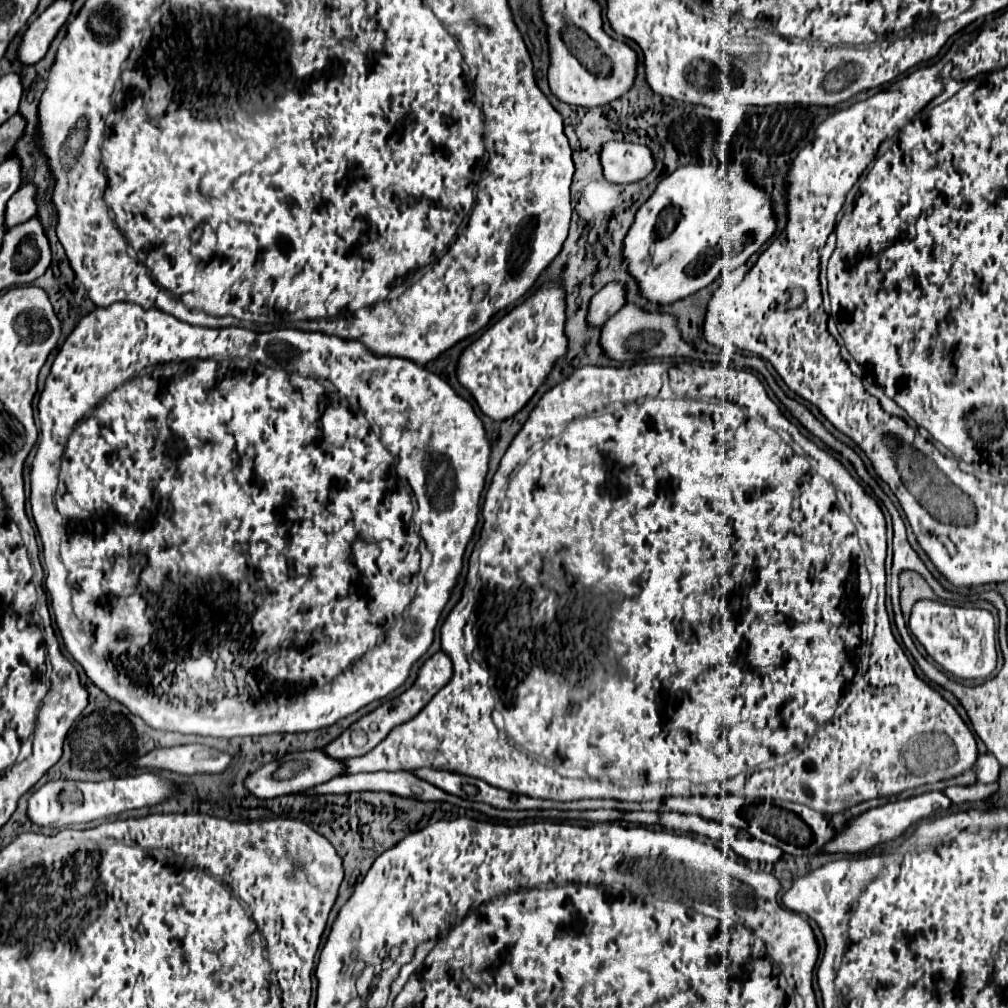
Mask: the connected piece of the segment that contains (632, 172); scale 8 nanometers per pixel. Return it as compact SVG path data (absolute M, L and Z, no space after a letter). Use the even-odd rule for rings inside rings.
M610 140L602 144L600 164L604 178L612 184L628 184L646 178L654 170L652 152L632 142Z

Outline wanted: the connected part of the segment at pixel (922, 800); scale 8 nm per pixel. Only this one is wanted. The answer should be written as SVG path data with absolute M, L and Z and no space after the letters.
M926 792L920 796L912 796L906 800L896 800L896 802L888 802L886 806L878 806L874 810L868 810L866 814L860 814L854 822L850 822L850 826L846 826L846 830L842 830L842 834L838 834L838 838L834 838L834 842L830 842L830 846L826 846L826 850L822 850L824 854L834 854L834 852L846 852L846 854L858 854L862 850L868 850L872 846L876 846L878 842L886 842L886 840L894 840L898 838L908 826L912 826L918 820L924 820L928 816L932 816L936 810L948 810L950 808L950 800L942 794L942 792Z

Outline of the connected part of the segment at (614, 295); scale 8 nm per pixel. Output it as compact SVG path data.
M610 282L598 294L594 294L588 306L588 314L586 314L588 326L600 328L602 324L606 324L606 320L612 318L624 306L624 294L626 290L618 282Z

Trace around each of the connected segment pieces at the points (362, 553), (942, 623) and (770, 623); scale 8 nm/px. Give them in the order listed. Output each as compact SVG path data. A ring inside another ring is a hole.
M128 302L94 308L76 324L62 344L40 392L38 420L42 436L32 462L30 504L44 547L43 560L48 572L44 585L52 598L64 646L108 698L122 702L132 714L142 716L148 726L228 740L236 736L328 728L406 682L414 662L432 644L440 614L450 600L452 588L458 584L464 552L478 524L480 496L490 460L490 442L472 404L440 376L410 360L376 356L358 340L342 340L322 332L252 332L246 328L192 326L158 308L144 310ZM427 474L450 474L454 482L440 482L438 486L438 482L426 482ZM58 480L62 490L54 490L52 494L52 482ZM412 498L422 516L420 534L416 534L412 520ZM72 536L82 536L84 546L76 548L74 544L80 542L70 540ZM420 540L424 540L432 554L422 586L418 580Z
M920 600L912 608L908 626L928 656L956 678L986 678L996 668L996 626L988 610Z
M658 361L622 368L582 366L574 370L574 374L570 374L564 382L550 388L530 412L526 424L504 454L504 460L500 461L482 510L484 523L480 539L475 545L480 547L480 551L476 553L474 548L469 561L464 596L440 629L441 650L450 656L454 664L452 680L432 698L432 704L428 704L424 712L420 712L410 722L396 726L392 734L386 736L372 752L364 754L362 758L346 760L344 764L348 774L378 770L416 770L426 766L480 778L496 788L514 794L526 794L532 798L614 798L626 802L646 802L644 794L622 794L622 786L614 786L612 780L598 782L598 778L626 778L626 782L650 782L650 786L662 786L662 782L681 782L678 786L688 788L690 782L726 782L726 778L738 778L738 774L750 774L750 770L766 770L766 794L770 794L770 798L798 802L822 814L838 814L864 800L892 796L908 788L946 780L964 770L972 770L978 758L974 734L968 730L958 712L936 690L932 690L914 674L912 664L908 662L904 650L892 634L885 606L886 520L878 502L862 490L862 486L838 460L812 444L780 412L751 371L703 365L695 361ZM540 432L546 438L546 446L542 446L542 450ZM834 488L846 494L850 516L838 508ZM478 578L482 580L478 596L480 614L474 636L472 625L467 625L466 614L458 614L458 611L468 606L468 600L474 594L472 588L476 587ZM873 591L877 593L876 632L871 644L866 644L868 624L864 615L864 602ZM483 670L488 670L490 674L483 674ZM854 674L863 674L867 684L874 687L874 690L860 692L844 714L832 718L834 708L842 702L848 686L854 680Z

